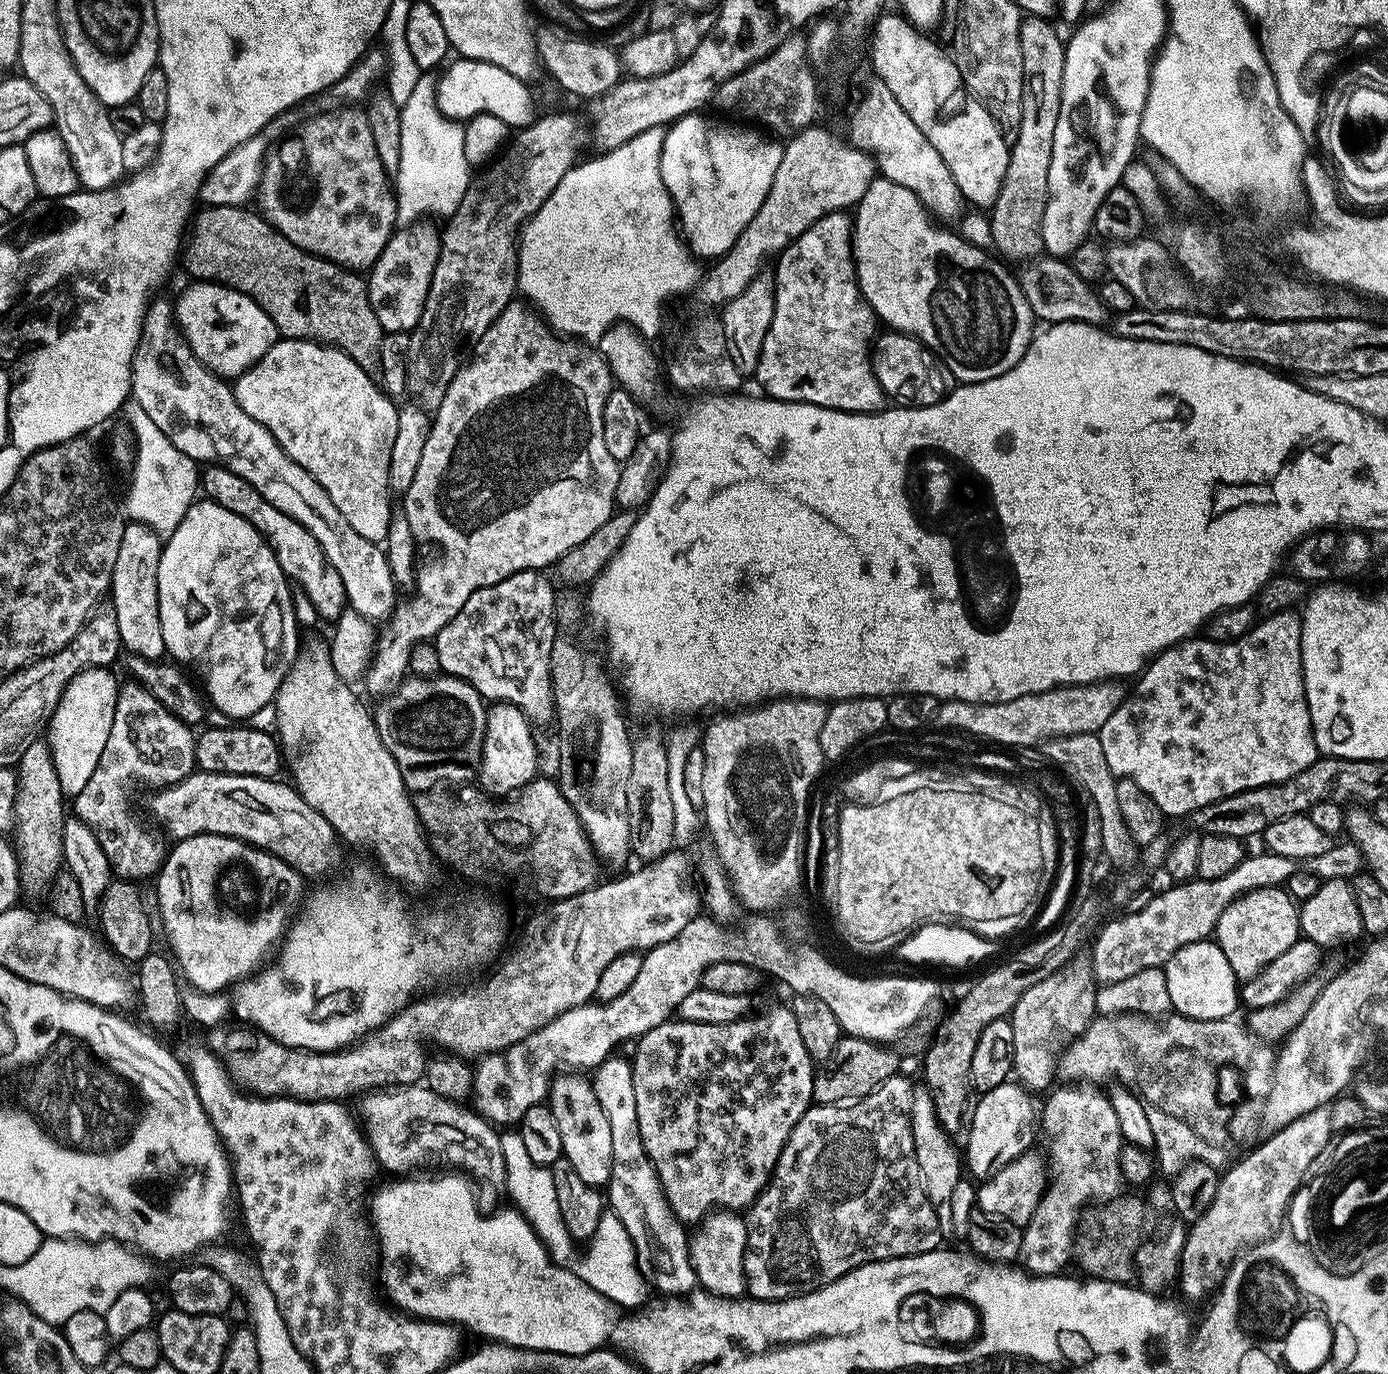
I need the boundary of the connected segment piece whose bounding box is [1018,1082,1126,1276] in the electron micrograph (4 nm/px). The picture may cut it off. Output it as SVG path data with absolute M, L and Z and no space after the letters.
M1064 1082L1059 1086L1053 1087L1051 1091L1047 1093L1048 1101L1045 1102L1044 1108L1039 1109L1038 1112L1038 1128L1042 1133L1044 1132L1044 1148L1048 1151L1048 1168L1046 1164L1046 1183L1044 1191L1040 1193L1040 1201L1038 1202L1034 1214L1030 1218L1028 1224L1023 1225L1022 1231L1024 1237L1022 1238L1022 1246L1020 1247L1020 1255L1018 1257L1019 1263L1022 1265L1023 1271L1031 1274L1032 1276L1059 1276L1065 1271L1064 1268L1069 1263L1070 1265L1074 1260L1074 1245L1076 1243L1076 1234L1078 1231L1078 1225L1082 1220L1082 1213L1087 1204L1096 1204L1095 1206L1103 1205L1105 1202L1111 1202L1121 1195L1125 1191L1126 1181L1122 1172L1122 1162L1120 1161L1120 1155L1124 1149L1126 1143L1124 1135L1122 1134L1122 1126L1118 1124L1118 1114L1114 1114L1114 1106L1110 1106L1108 1101L1107 1091L1101 1090L1100 1092L1095 1085L1086 1082Z

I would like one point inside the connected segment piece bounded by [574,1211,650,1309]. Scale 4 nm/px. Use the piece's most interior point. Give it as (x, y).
(609, 1267)

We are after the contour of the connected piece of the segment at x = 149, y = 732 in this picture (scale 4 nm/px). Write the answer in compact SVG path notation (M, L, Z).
M131 683L120 688L106 750L102 750L100 764L94 774L90 774L90 782L86 782L82 794L74 797L74 814L94 830L94 838L98 838L102 850L106 850L106 858L117 877L152 878L159 873L166 852L146 833L140 832L138 825L132 824L132 816L124 805L124 783L149 780L155 786L167 786L184 780L196 768L196 742L189 725L170 714L143 685Z

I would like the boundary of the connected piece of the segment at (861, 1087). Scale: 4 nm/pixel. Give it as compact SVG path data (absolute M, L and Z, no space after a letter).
M847 1034L841 1035L830 1058L815 1073L813 1101L817 1104L855 1102L868 1096L876 1088L881 1088L886 1078L897 1075L901 1071L900 1056L892 1048L895 1047L884 1042L863 1040Z

